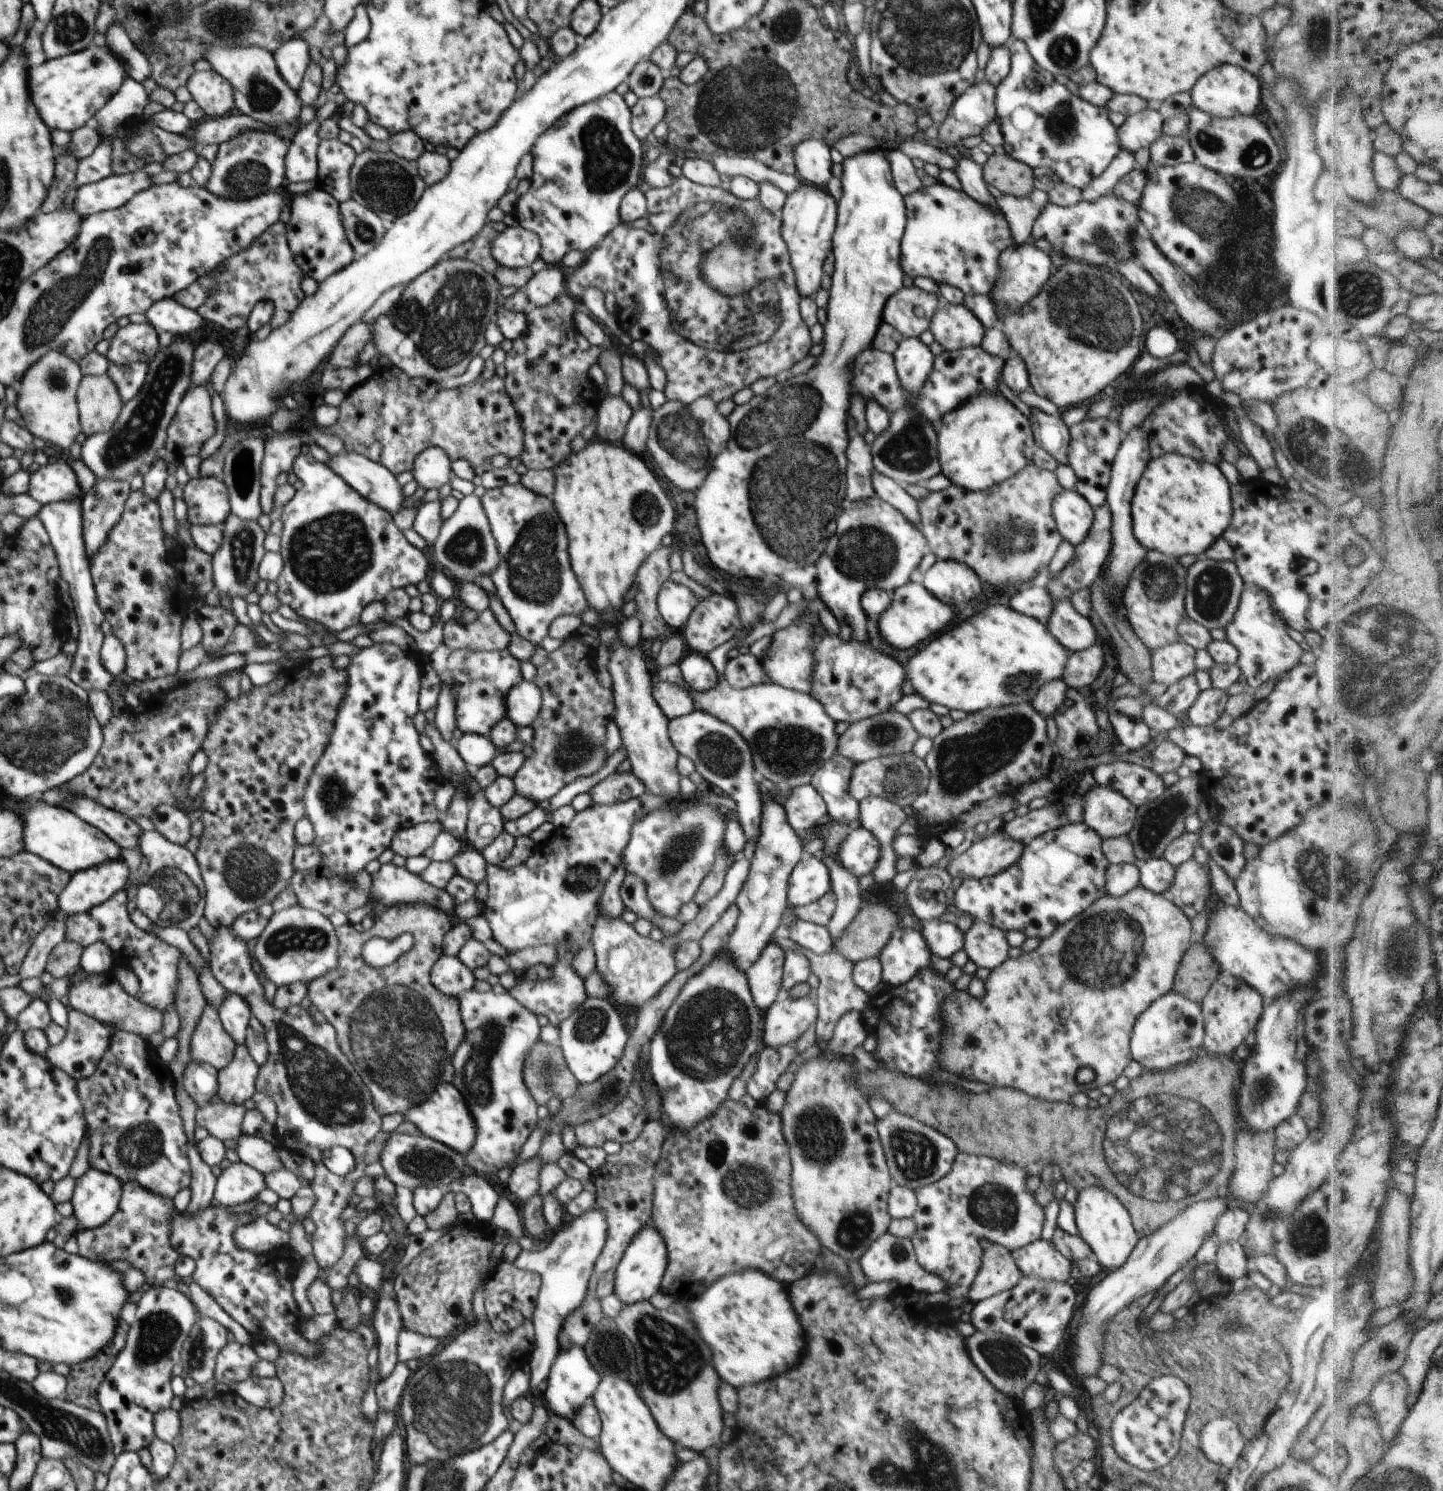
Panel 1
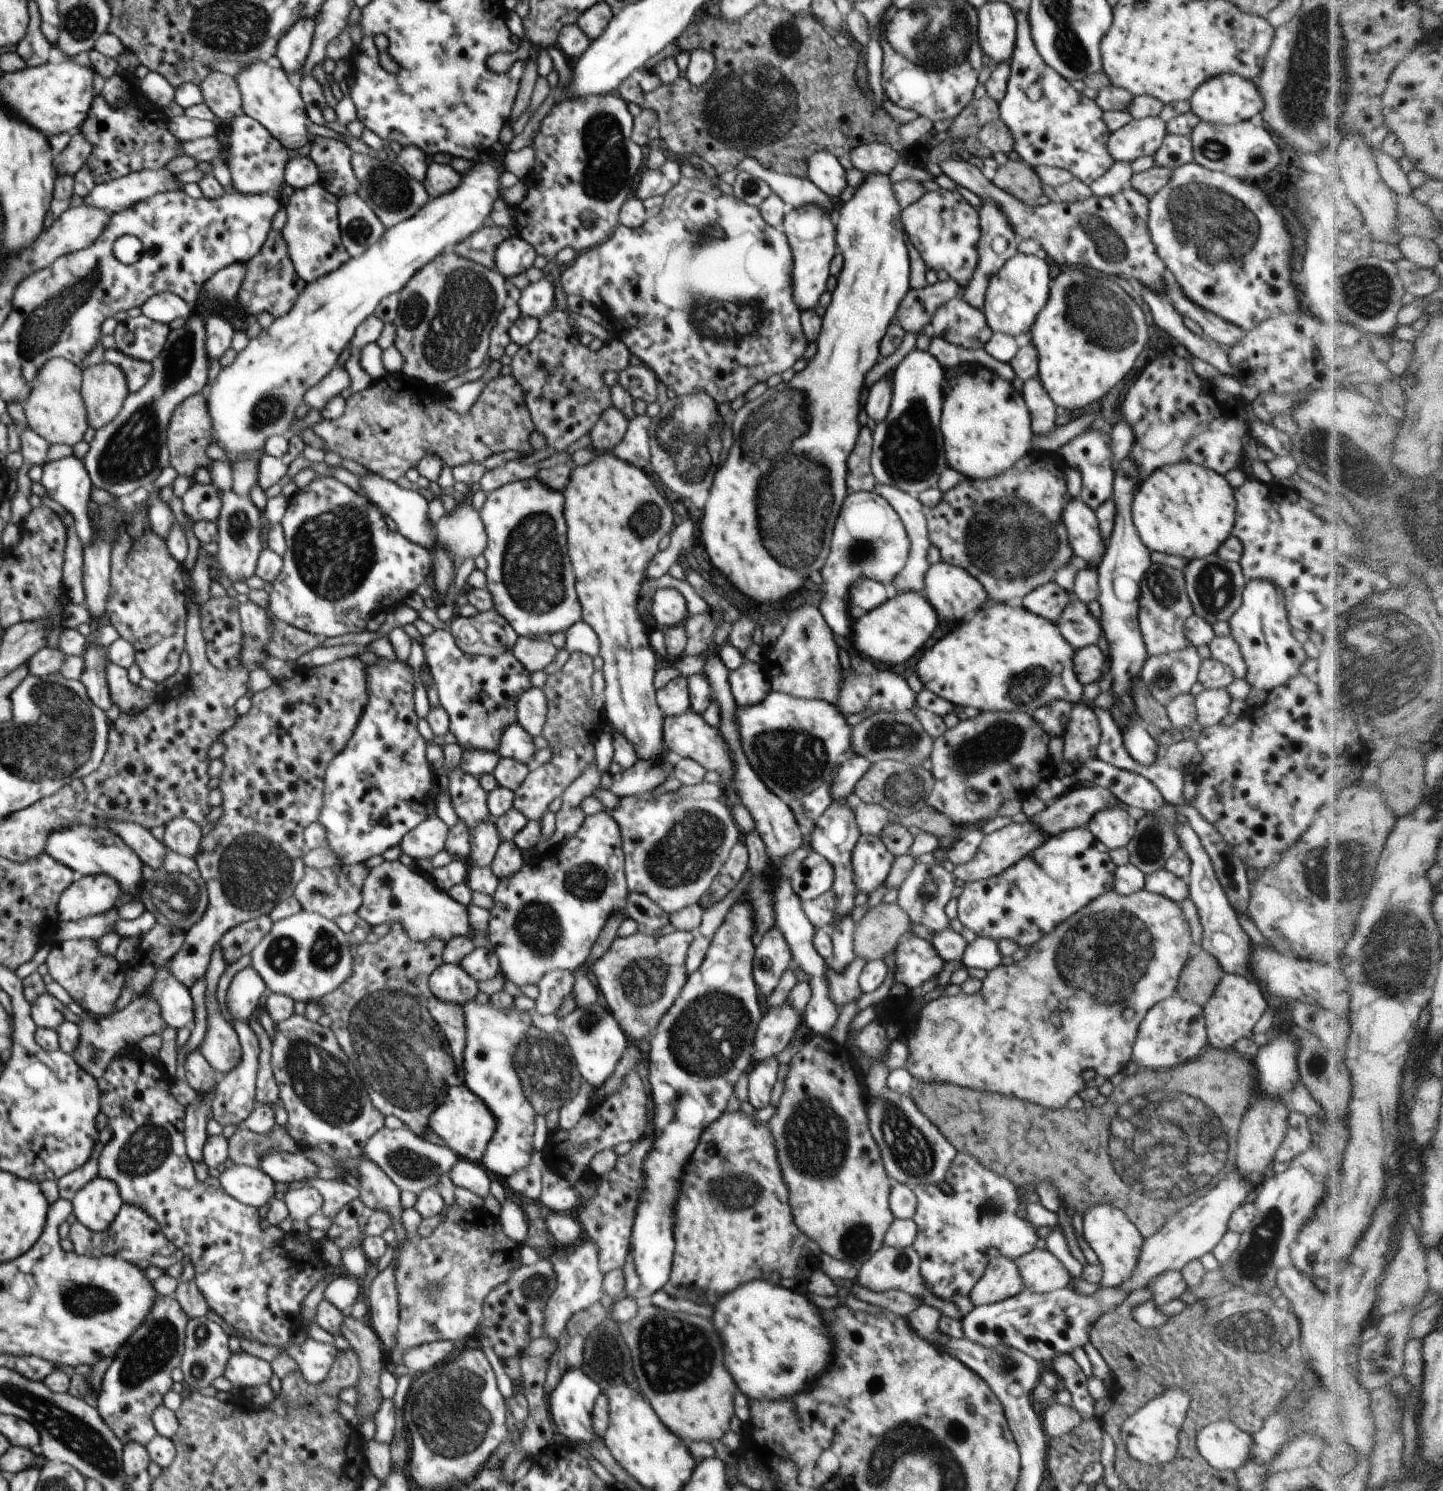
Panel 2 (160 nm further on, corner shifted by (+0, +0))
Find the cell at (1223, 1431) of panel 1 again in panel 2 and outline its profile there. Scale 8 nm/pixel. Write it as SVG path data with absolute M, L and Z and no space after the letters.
M1218 1420L1198 1428L1197 1449L1219 1471L1234 1471L1251 1458L1253 1438L1230 1420Z

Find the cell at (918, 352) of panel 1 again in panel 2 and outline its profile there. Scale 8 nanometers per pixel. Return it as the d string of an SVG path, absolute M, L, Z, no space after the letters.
M913 349L893 372L892 400L888 416L874 428L871 469L881 485L890 485L918 498L920 492L939 486L940 475L949 467L941 431L941 408L945 368L928 351Z

